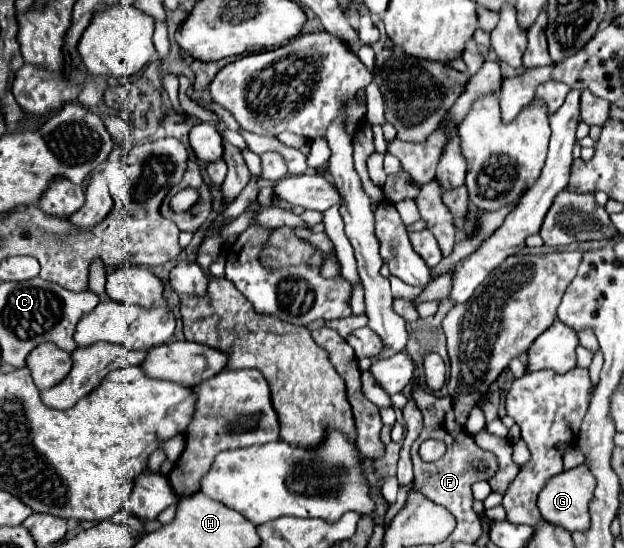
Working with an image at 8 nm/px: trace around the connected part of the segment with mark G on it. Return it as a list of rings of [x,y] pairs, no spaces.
[[[585,464],[559,472],[557,476],[553,476],[553,480],[549,480],[549,484],[545,484],[545,488],[541,490],[541,496],[537,498],[537,506],[541,510],[543,520],[563,526],[569,532],[587,530],[589,528],[587,506],[589,506],[589,500],[593,498],[593,490],[595,490],[595,478]]]

